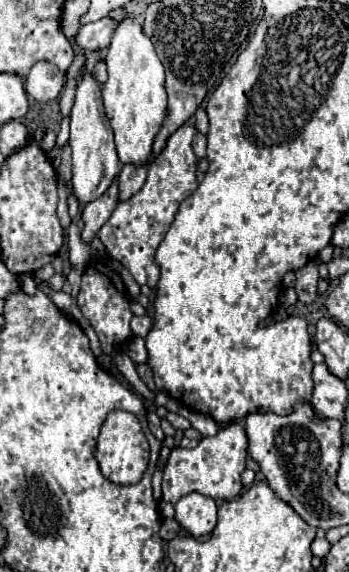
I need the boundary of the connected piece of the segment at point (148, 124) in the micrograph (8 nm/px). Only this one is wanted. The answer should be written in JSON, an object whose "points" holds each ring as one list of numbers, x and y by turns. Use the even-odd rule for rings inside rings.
{"points":[[125,17,111,39,107,57,109,79,103,85,105,115,109,117,111,129,115,133,115,145,121,163,145,165,153,155,153,141,161,129,167,113,167,93,165,93,165,71,155,53,149,37,143,35,141,25,131,17]]}

